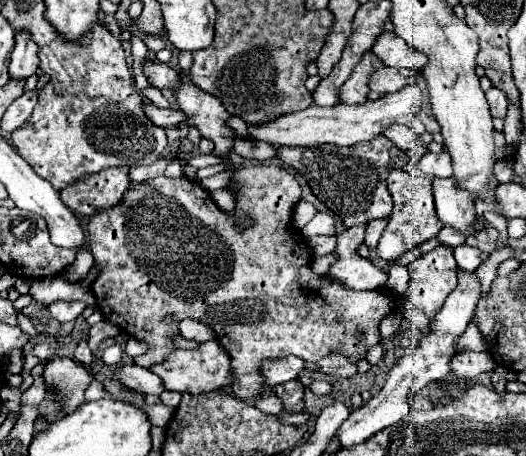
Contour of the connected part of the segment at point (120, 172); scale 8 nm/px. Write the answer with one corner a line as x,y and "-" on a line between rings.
106,168
106,172
84,176
78,180
78,184
66,186
60,192
62,202
72,212
92,216
94,208
110,208
120,202
124,190
130,184
128,174
128,168

